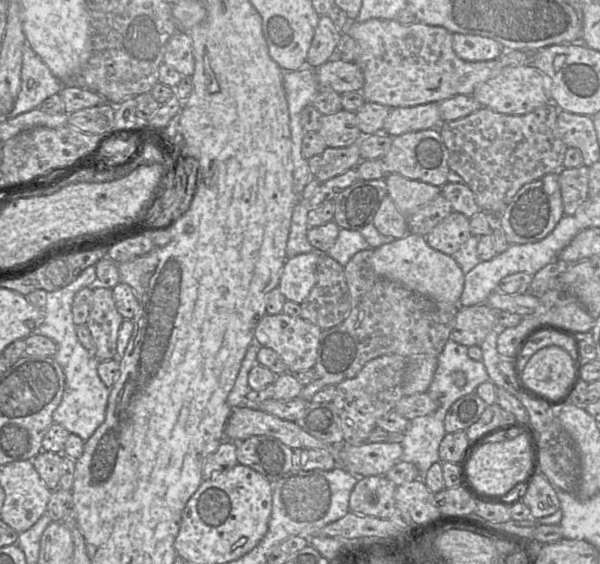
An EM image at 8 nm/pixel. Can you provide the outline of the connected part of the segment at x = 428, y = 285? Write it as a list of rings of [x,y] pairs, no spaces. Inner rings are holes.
[[[408,233],[403,238],[374,249],[371,264],[375,273],[394,280],[432,300],[458,304],[465,274],[453,256],[430,247],[424,236]]]

